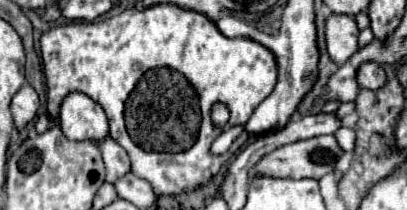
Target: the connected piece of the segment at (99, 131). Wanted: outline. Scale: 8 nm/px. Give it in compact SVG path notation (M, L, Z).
M71 92L63 100L59 122L63 134L73 142L91 140L99 144L109 134L109 124L103 108L81 92Z

